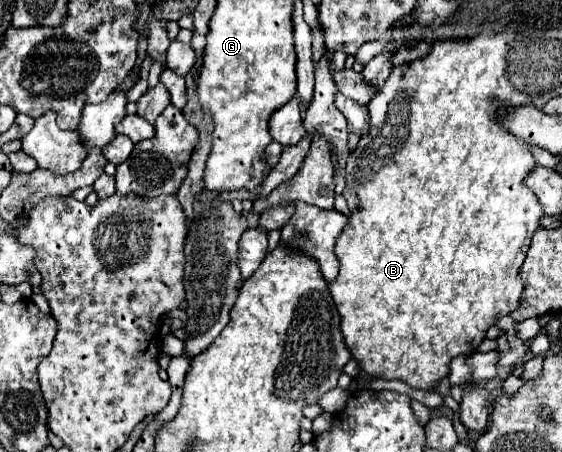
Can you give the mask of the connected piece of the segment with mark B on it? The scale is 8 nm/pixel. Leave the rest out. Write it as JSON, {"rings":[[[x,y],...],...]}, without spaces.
{"rings":[[[511,25],[503,33],[491,35],[491,37],[477,37],[475,41],[443,41],[435,43],[427,57],[411,61],[401,67],[393,67],[389,79],[379,89],[379,93],[373,97],[373,101],[367,105],[371,115],[371,129],[369,135],[365,135],[357,149],[351,151],[347,157],[347,175],[345,175],[345,189],[343,197],[347,199],[351,219],[349,225],[341,231],[341,235],[335,241],[335,255],[341,263],[341,271],[337,279],[329,283],[331,297],[335,301],[335,307],[341,315],[341,333],[347,343],[347,349],[351,357],[359,363],[359,369],[367,375],[373,375],[379,379],[399,379],[407,385],[423,391],[435,391],[435,385],[447,377],[449,363],[457,355],[471,355],[477,351],[479,343],[485,339],[485,333],[491,325],[497,323],[503,315],[509,315],[517,309],[519,299],[523,295],[523,283],[519,279],[519,267],[525,259],[525,253],[529,249],[529,241],[533,231],[539,227],[539,219],[543,217],[543,211],[539,207],[539,201],[531,189],[523,185],[523,179],[527,173],[537,165],[529,143],[519,141],[517,137],[503,133],[499,125],[499,107],[509,105],[525,105],[531,103],[533,97],[529,93],[517,93],[513,89],[519,79],[523,81],[523,49],[521,49],[521,29],[517,25]]]}

